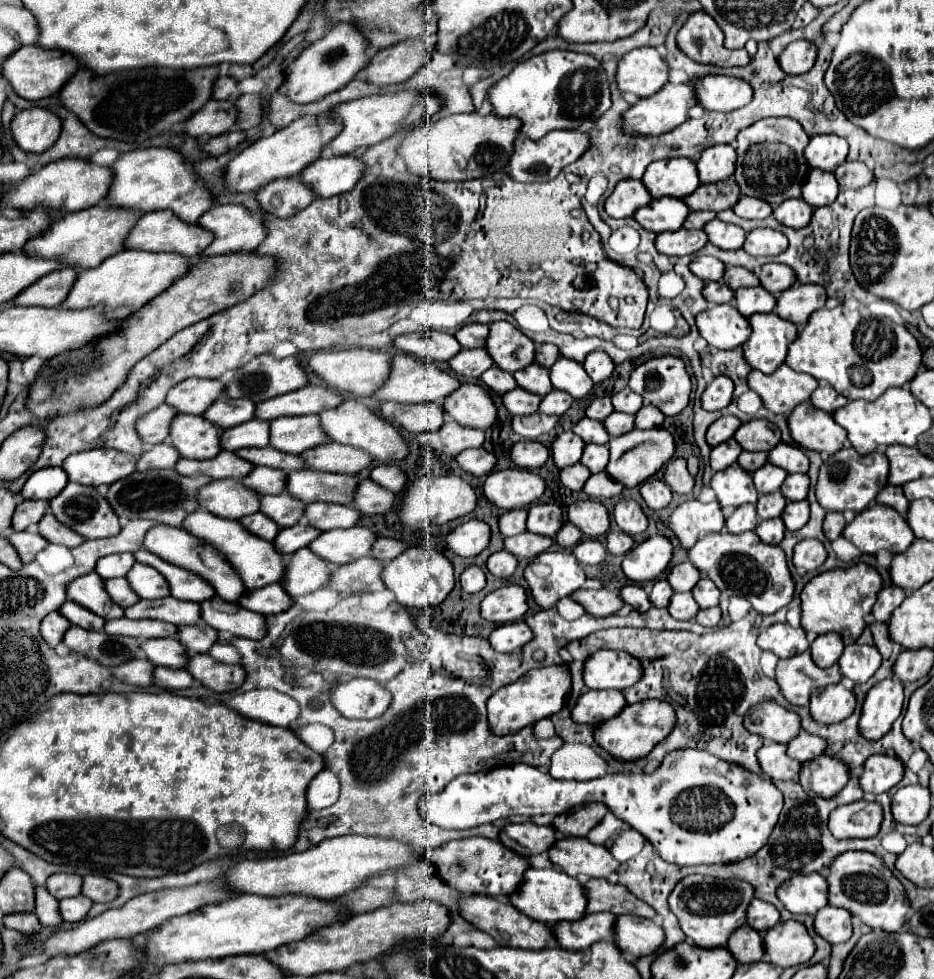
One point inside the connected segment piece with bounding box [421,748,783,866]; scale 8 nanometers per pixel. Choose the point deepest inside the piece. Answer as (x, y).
(694, 808)

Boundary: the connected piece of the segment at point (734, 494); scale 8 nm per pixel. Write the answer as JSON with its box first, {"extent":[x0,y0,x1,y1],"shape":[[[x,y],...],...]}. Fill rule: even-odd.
{"extent":[711,464,759,508],"shape":[[[733,464],[727,470],[715,472],[711,478],[711,488],[717,494],[717,500],[723,508],[741,506],[747,502],[757,502],[759,492],[753,486],[753,476],[741,466]]]}

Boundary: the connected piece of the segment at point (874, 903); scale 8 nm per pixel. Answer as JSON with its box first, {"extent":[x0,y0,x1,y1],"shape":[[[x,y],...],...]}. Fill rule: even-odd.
{"extent":[827,852,911,932],"shape":[[[871,852],[841,854],[831,866],[827,882],[829,882],[829,904],[849,910],[855,918],[859,918],[873,930],[899,932],[911,916],[911,902],[907,898],[903,884],[893,876],[893,872],[885,866],[885,862]]]}

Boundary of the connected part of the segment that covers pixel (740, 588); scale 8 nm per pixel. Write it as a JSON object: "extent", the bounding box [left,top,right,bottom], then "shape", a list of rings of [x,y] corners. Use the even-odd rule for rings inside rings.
{"extent":[689,532,795,614],"shape":[[[755,532],[707,534],[689,550],[689,560],[693,560],[701,574],[709,576],[723,594],[747,598],[759,614],[775,614],[793,600],[795,582],[785,552],[775,544],[761,542]]]}

